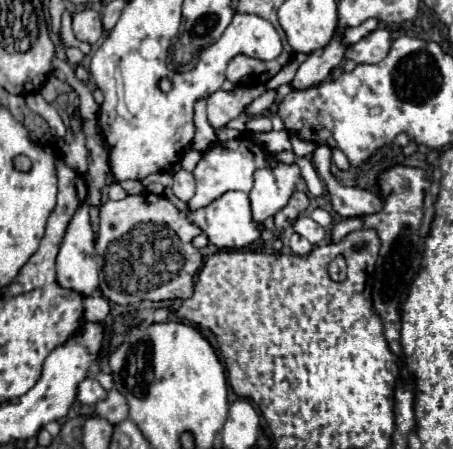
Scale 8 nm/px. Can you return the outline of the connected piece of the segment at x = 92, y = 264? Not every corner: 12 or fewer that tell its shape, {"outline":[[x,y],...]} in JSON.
{"outline":[[88,204],[72,216],[56,258],[62,288],[90,296],[98,262]]}

